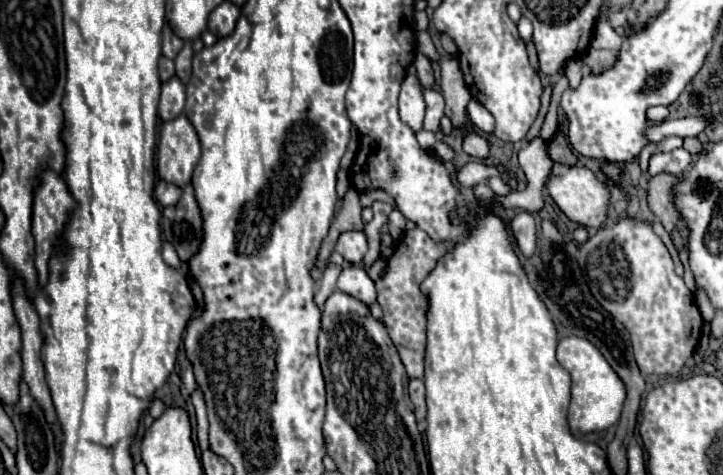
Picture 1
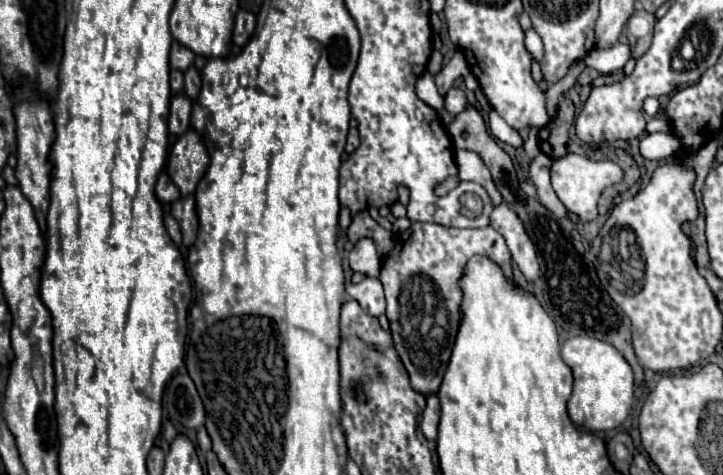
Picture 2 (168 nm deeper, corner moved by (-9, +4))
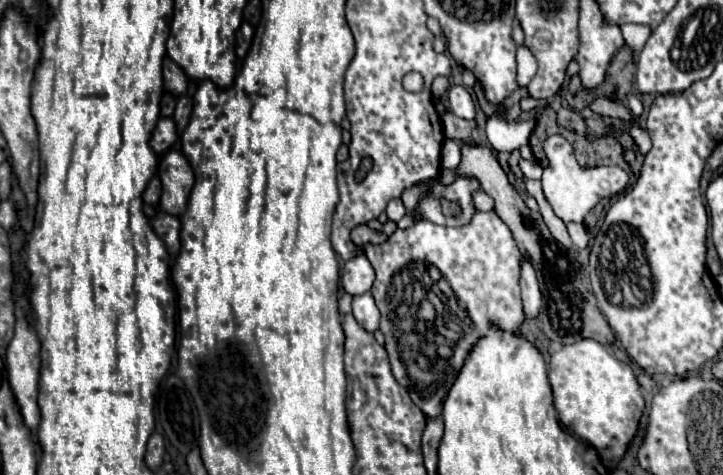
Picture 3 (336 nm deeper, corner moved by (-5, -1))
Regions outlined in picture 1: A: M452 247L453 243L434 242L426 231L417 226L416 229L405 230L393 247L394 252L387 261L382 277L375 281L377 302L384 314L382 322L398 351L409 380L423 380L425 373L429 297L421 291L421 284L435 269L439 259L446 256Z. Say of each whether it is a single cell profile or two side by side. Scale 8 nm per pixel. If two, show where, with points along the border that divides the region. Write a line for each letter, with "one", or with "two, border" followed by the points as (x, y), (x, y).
A: one

